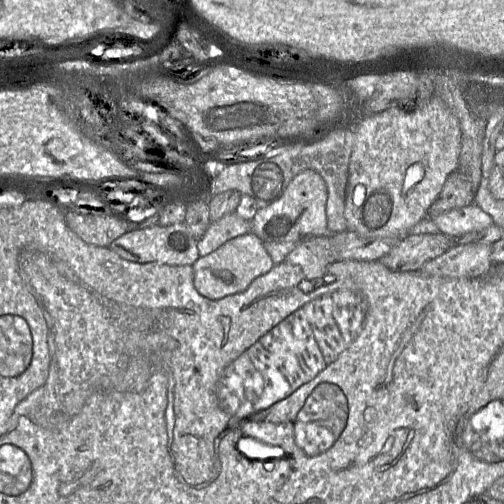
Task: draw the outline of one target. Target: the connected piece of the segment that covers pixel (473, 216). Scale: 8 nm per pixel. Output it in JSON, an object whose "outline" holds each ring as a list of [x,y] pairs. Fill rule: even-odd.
{"outline":[[[474,203],[442,213],[433,221],[440,233],[450,238],[460,237],[471,231],[481,231],[494,224],[493,219]]]}

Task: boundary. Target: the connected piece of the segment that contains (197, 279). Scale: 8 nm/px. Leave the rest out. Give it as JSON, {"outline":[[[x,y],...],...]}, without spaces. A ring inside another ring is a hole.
{"outline":[[[248,232],[228,240],[210,254],[199,257],[192,265],[194,286],[200,295],[210,300],[219,300],[246,290],[254,279],[269,272],[274,266],[264,242],[254,233]]]}

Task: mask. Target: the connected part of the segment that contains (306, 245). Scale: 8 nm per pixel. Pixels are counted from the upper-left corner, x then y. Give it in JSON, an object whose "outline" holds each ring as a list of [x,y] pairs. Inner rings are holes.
{"outline":[[[318,236],[302,240],[285,261],[300,266],[307,280],[320,279],[327,267],[335,262],[330,237]]]}

